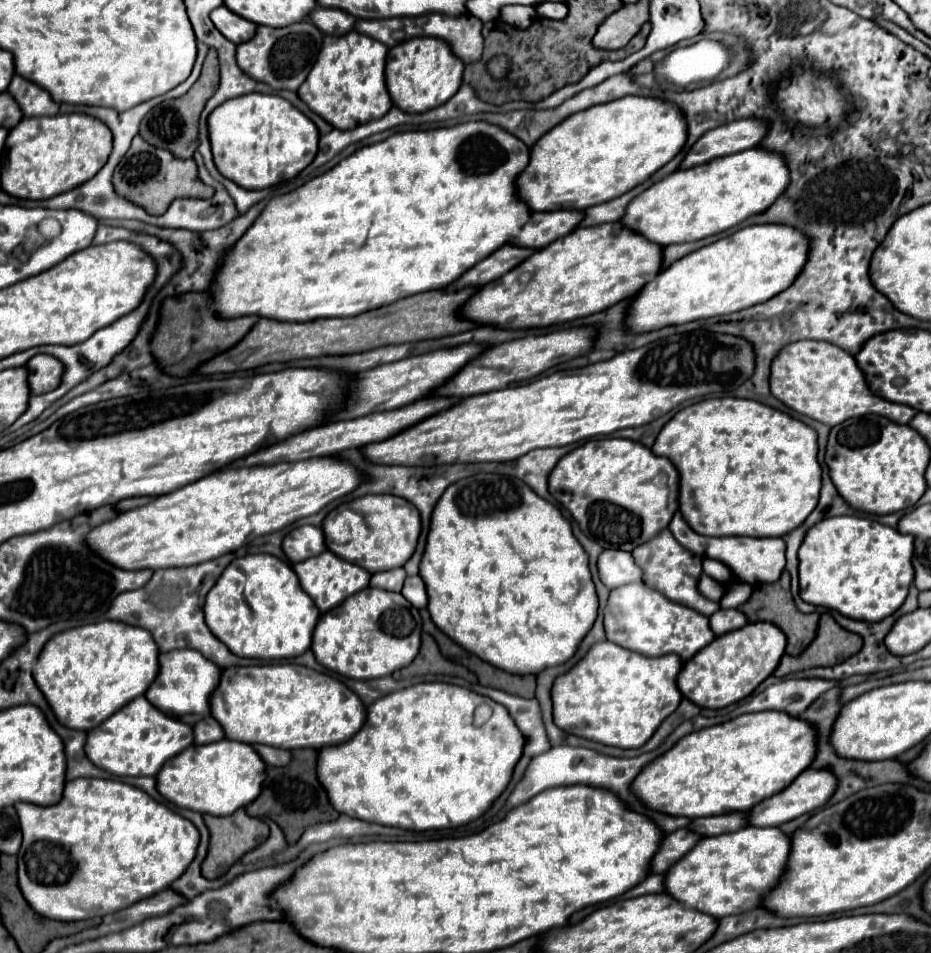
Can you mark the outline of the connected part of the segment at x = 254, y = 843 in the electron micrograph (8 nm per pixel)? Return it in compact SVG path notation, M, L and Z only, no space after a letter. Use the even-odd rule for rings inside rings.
M239 809L239 811L235 811L235 815L229 815L229 817L205 815L205 825L209 827L209 833L211 833L209 853L207 853L207 859L203 861L203 867L201 867L203 875L207 879L217 879L217 877L225 875L233 863L237 863L245 853L253 851L269 837L269 827L261 819L249 817L245 813L245 809Z

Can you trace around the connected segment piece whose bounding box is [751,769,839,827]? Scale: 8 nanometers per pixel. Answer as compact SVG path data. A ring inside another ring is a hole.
M807 769L789 787L785 787L783 793L773 795L771 799L765 799L763 803L755 805L751 809L751 825L755 825L755 827L771 827L771 825L775 827L777 825L779 827L781 823L801 817L803 813L811 813L811 811L823 807L833 797L833 793L837 791L837 785L839 785L839 779L831 771Z

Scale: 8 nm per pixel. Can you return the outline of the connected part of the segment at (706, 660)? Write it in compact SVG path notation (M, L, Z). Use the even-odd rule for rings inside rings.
M747 623L745 627L717 637L689 659L679 677L677 687L685 699L699 707L721 709L749 697L761 681L765 681L785 653L785 633L773 623Z

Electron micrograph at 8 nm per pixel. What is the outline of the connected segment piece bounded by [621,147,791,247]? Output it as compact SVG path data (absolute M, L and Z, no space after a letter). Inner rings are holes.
M763 147L745 149L691 169L669 173L643 191L643 195L635 197L621 221L625 227L633 227L637 233L663 247L671 243L699 241L735 227L751 215L763 213L775 199L779 199L779 195L783 195L783 191L787 191L789 181L787 159L781 153Z

